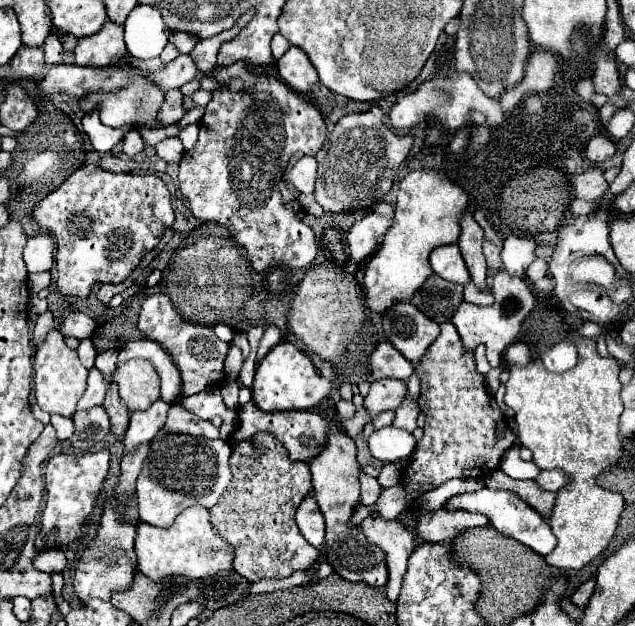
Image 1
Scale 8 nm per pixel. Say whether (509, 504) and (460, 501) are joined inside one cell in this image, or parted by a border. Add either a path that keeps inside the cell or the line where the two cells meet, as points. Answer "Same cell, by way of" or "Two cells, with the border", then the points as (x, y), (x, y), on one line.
Same cell, by way of (485, 502)

